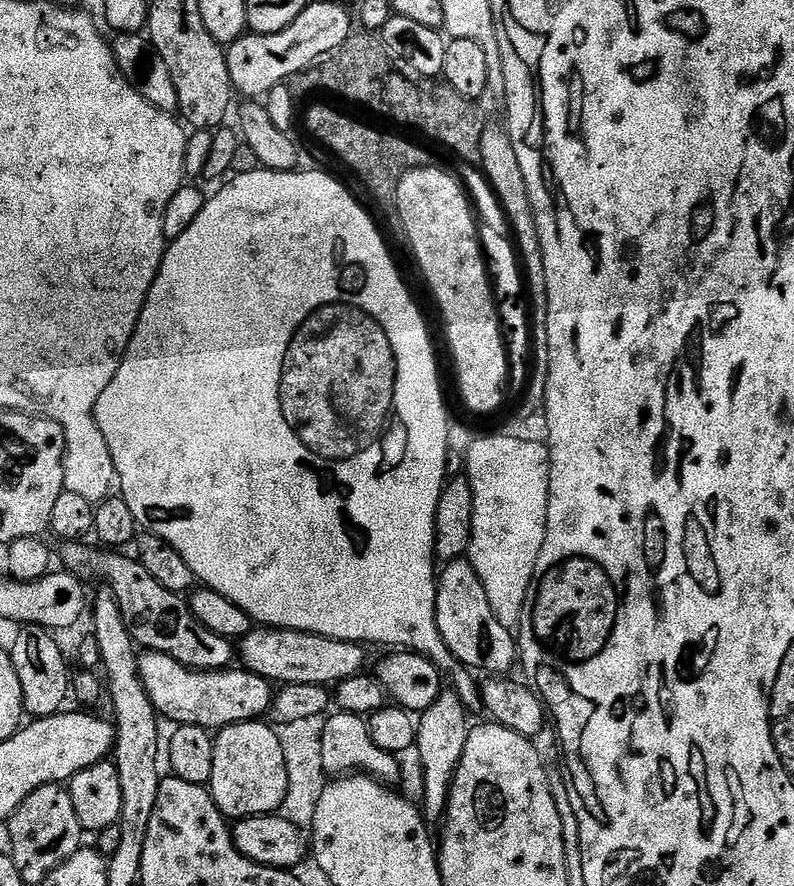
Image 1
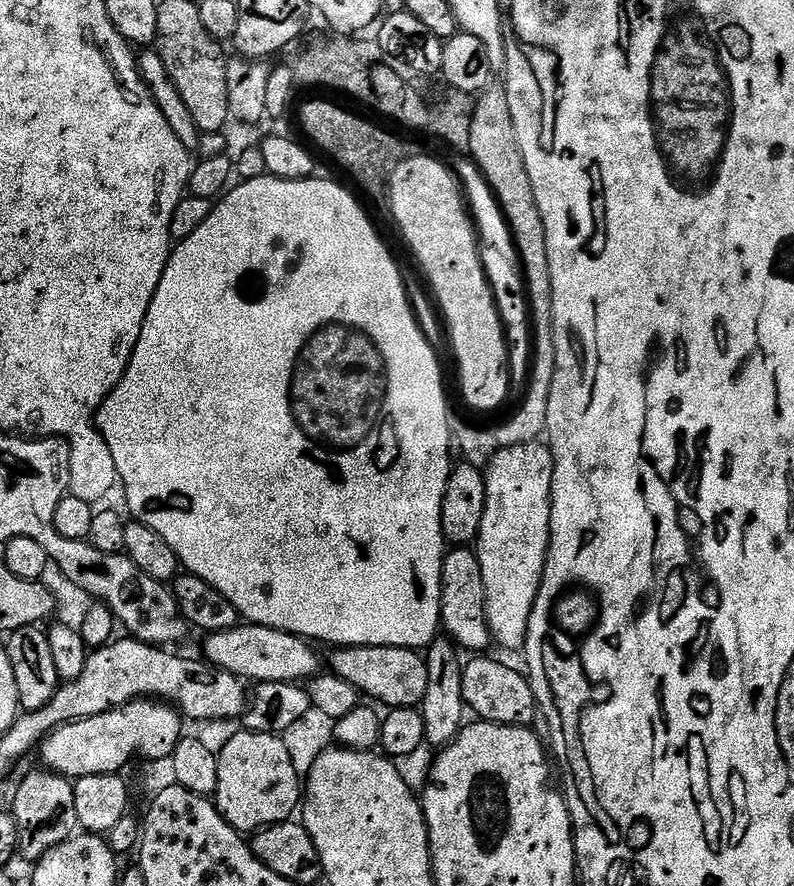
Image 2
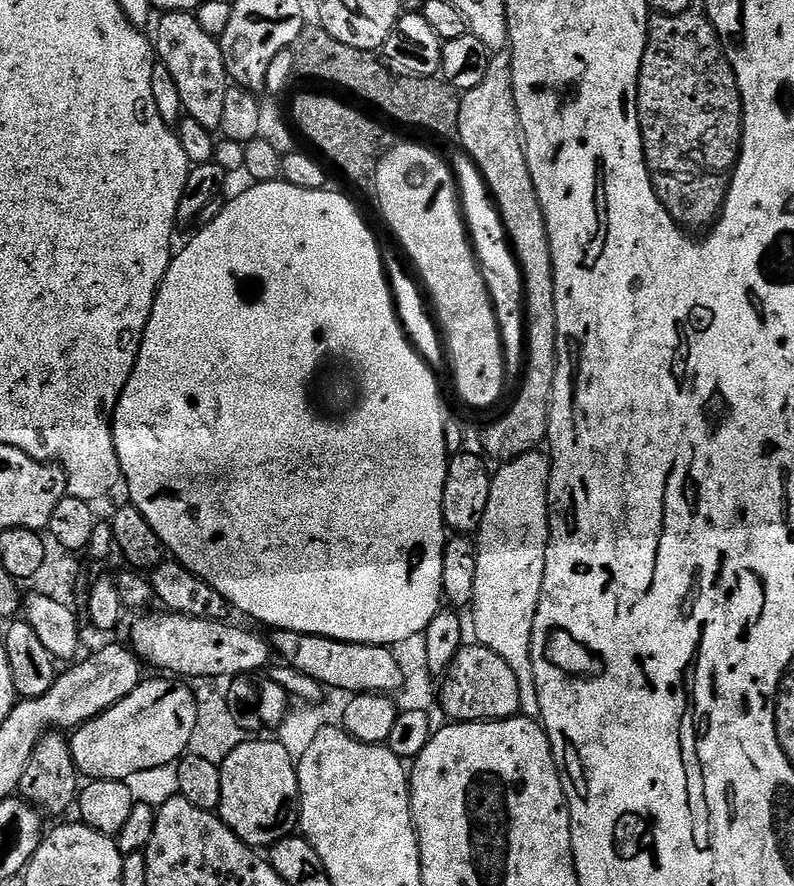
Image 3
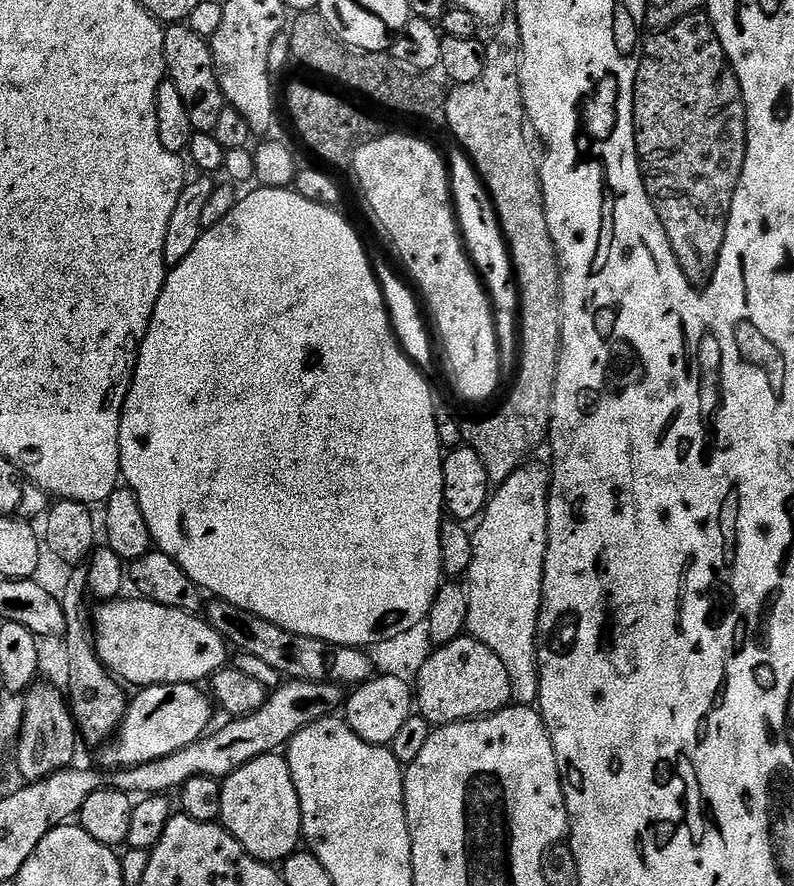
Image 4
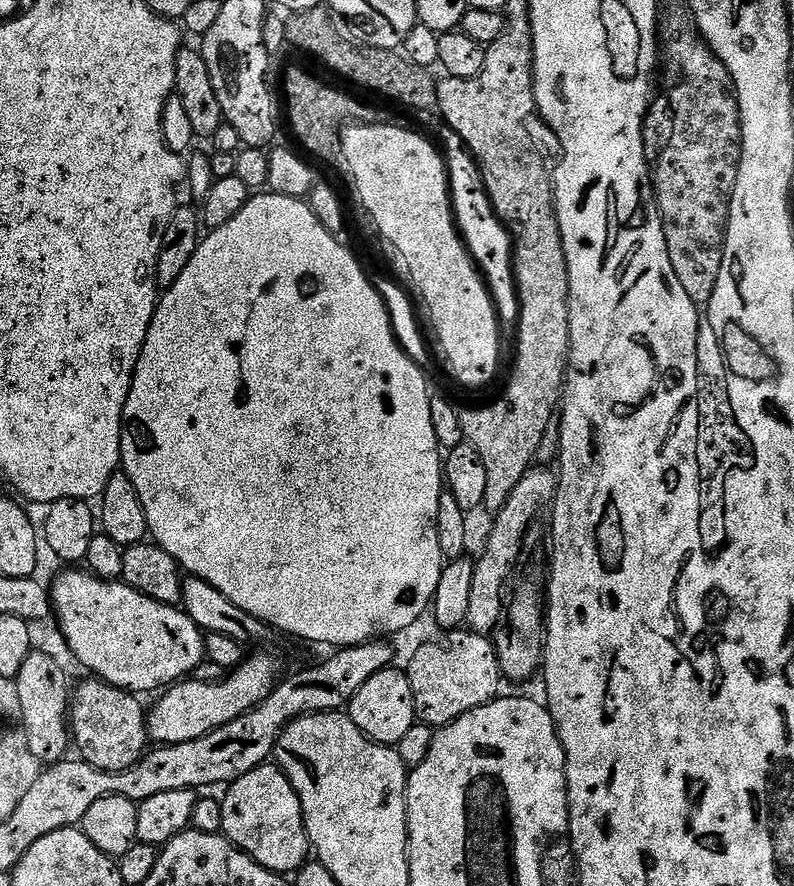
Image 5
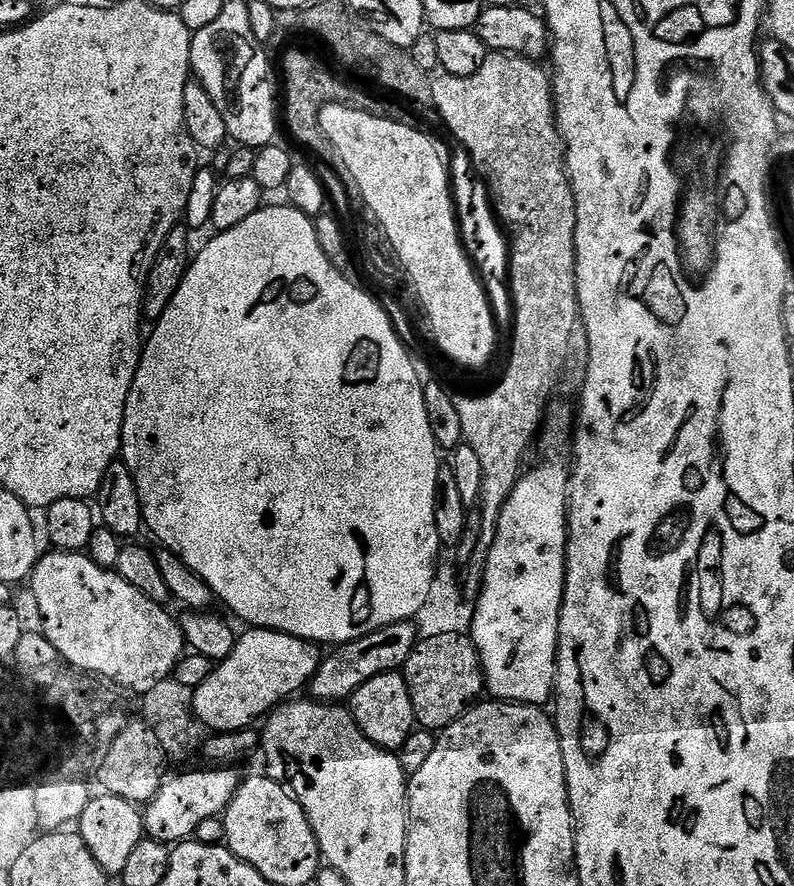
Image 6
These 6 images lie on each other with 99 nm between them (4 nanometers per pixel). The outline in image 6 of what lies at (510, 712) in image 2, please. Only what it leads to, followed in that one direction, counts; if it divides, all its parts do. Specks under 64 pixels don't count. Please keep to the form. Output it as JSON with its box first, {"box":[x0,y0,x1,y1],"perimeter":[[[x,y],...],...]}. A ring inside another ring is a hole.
{"box":[402,634,486,730],"perimeter":[[[443,634],[421,639],[404,663],[402,671],[410,690],[410,702],[414,702],[417,725],[424,730],[449,728],[486,692],[484,667],[480,664],[476,647],[472,645],[472,637],[468,634]]]}

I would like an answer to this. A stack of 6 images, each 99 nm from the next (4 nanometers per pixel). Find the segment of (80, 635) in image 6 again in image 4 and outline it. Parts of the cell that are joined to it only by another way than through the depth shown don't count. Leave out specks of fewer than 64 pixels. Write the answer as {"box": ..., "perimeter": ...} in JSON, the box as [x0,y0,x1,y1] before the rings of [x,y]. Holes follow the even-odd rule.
{"box":[94,598,230,689],"perimeter":[[[115,598],[99,605],[94,612],[96,652],[101,662],[116,680],[125,685],[136,684],[137,689],[155,684],[195,684],[207,681],[230,660],[230,648],[218,630],[199,615],[170,610],[170,606],[158,606],[143,598],[122,600]]]}

